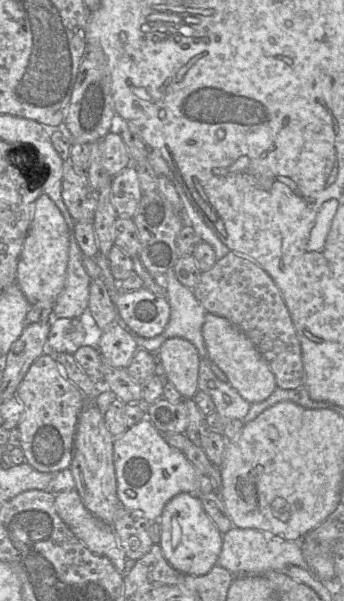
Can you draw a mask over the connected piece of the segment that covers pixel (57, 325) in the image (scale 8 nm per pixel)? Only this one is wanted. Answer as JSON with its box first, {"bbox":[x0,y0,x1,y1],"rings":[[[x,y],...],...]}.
{"bbox":[45,318,85,354],"rings":[[[53,318],[45,353],[73,354],[84,345],[85,334],[79,318]]]}

